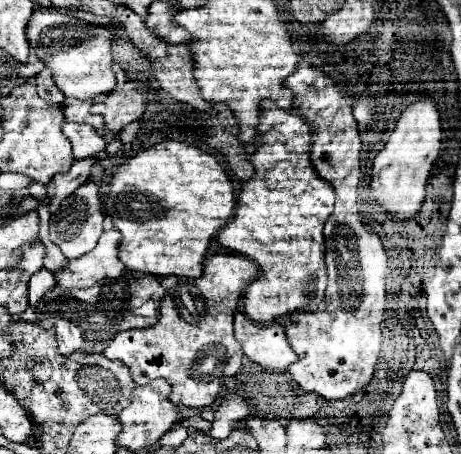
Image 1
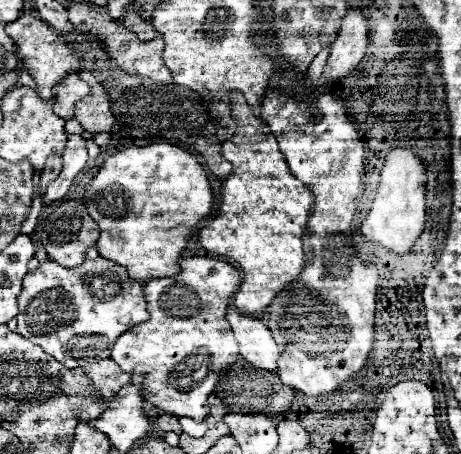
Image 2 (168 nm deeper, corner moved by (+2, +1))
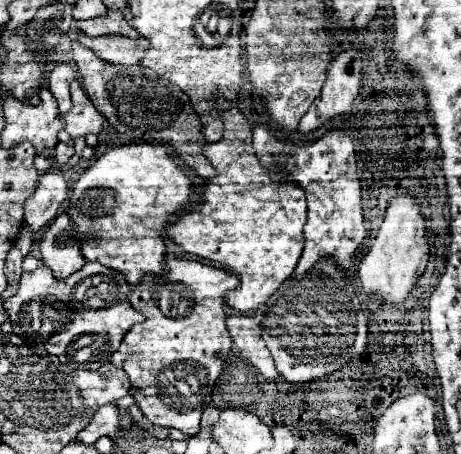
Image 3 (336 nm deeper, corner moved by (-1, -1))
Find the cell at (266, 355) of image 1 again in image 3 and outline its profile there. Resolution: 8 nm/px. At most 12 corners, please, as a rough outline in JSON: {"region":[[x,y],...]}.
{"region":[[229,318],[235,348],[259,374],[277,372],[255,318]]}

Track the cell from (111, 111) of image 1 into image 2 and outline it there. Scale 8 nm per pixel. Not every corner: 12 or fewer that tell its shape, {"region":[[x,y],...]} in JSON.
{"region":[[83,70],[91,87],[74,106],[74,118],[92,134],[110,132],[114,116],[100,73]]}

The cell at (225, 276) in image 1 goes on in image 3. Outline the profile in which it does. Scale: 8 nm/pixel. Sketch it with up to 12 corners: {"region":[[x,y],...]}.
{"region":[[167,256],[111,362],[143,414],[197,434],[231,356],[235,274]]}

